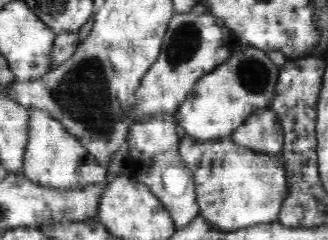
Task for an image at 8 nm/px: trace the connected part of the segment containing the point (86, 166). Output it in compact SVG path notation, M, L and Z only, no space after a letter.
M35 106L28 108L27 113L27 147L22 167L26 179L46 187L79 190L100 183L106 177L107 168L98 165L97 159L83 147L77 136L66 131L60 120Z

